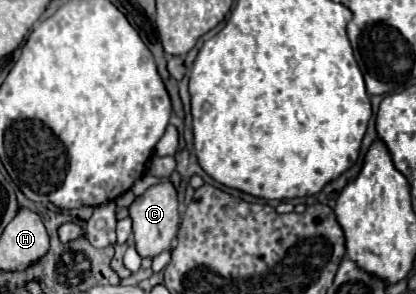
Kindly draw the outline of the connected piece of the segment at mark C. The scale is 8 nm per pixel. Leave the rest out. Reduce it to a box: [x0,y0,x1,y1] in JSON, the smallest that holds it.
[130,181,180,257]

